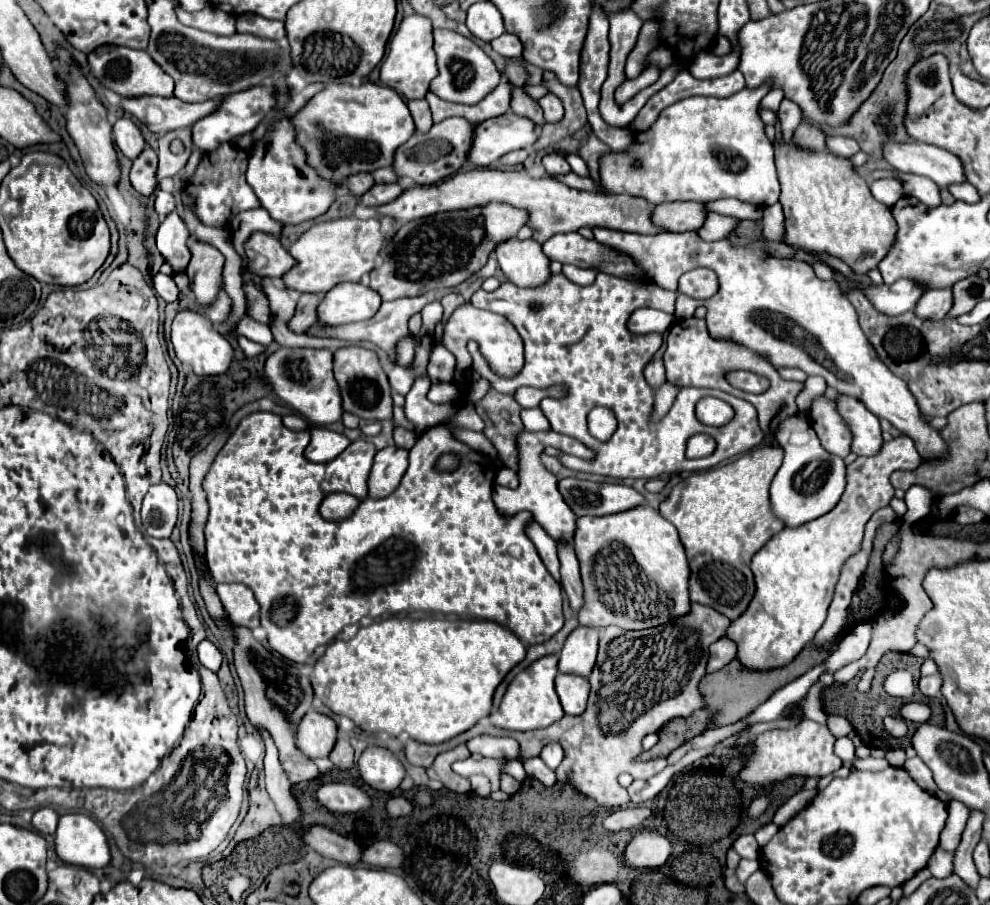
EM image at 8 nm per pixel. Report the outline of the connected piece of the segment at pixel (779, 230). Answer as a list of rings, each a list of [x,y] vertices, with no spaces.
[[[779,202],[763,208],[763,237],[772,241],[784,243],[785,216]]]

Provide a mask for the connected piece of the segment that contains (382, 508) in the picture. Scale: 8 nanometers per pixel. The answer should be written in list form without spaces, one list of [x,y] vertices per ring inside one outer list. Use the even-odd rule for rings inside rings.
[[[466,403],[447,421],[437,423],[435,427],[427,429],[417,439],[415,447],[409,451],[409,467],[407,467],[407,471],[401,479],[401,485],[395,489],[393,495],[389,495],[385,499],[369,499],[367,497],[367,477],[369,477],[369,471],[371,471],[371,461],[373,461],[373,445],[369,441],[357,439],[333,461],[317,465],[317,463],[307,461],[305,455],[303,455],[305,447],[309,445],[309,429],[291,431],[281,423],[279,415],[269,413],[269,411],[255,411],[255,413],[241,419],[237,429],[231,433],[231,437],[223,445],[223,449],[217,453],[209,473],[205,475],[203,489],[207,493],[207,503],[209,503],[209,519],[205,523],[205,559],[207,559],[207,567],[213,575],[213,579],[217,583],[243,583],[255,593],[255,599],[261,605],[261,627],[267,631],[267,641],[269,641],[271,649],[275,649],[277,653],[281,653],[283,657],[287,657],[291,661],[305,663],[305,659],[311,657],[315,647],[327,645],[329,641],[333,641],[343,631],[345,625],[359,623],[363,617],[373,617],[375,619],[383,613],[397,615],[401,611],[407,611],[407,613],[425,611],[425,613],[447,613],[447,615],[471,615],[471,617],[479,617],[479,619],[489,619],[489,621],[495,621],[499,625],[509,625],[509,629],[527,645],[543,643],[543,641],[551,639],[563,627],[561,585],[551,577],[551,573],[547,573],[545,563],[541,561],[535,545],[529,541],[529,537],[523,531],[527,521],[533,519],[531,513],[521,511],[521,513],[515,513],[511,517],[505,517],[505,515],[495,511],[491,493],[493,493],[493,483],[495,483],[495,475],[497,475],[495,469],[497,467],[495,467],[493,459],[483,457],[481,453],[473,451],[469,445],[457,441],[453,437],[451,425],[453,425],[453,429],[471,429],[471,431],[483,431],[485,429],[485,423],[477,414],[474,405]],[[443,451],[455,451],[455,453],[461,455],[461,465],[453,473],[439,473],[439,471],[433,469],[433,463],[437,461],[437,457]],[[331,491],[345,491],[345,493],[351,493],[351,495],[361,499],[361,505],[357,507],[357,511],[349,519],[333,523],[333,521],[325,521],[319,515],[319,503]]]

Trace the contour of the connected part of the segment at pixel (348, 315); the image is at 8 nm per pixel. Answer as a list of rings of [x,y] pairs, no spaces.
[[[339,283],[323,297],[317,315],[319,321],[335,327],[375,317],[379,307],[381,295],[363,283]]]

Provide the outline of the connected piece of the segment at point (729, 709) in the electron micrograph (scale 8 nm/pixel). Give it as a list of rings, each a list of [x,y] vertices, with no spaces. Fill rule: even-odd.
[[[835,643],[827,645],[825,651],[813,651],[811,647],[805,647],[789,665],[781,667],[781,669],[773,669],[773,671],[765,671],[765,673],[751,673],[745,671],[739,661],[731,661],[729,665],[725,665],[723,669],[705,675],[701,679],[701,695],[705,699],[705,707],[695,711],[687,721],[689,723],[667,723],[661,731],[659,731],[659,743],[649,751],[649,757],[667,757],[673,749],[677,749],[679,745],[683,745],[687,739],[707,731],[707,729],[717,729],[717,727],[725,727],[731,723],[737,723],[741,719],[745,719],[751,711],[755,711],[761,703],[765,703],[777,689],[781,689],[783,685],[791,683],[793,679],[801,677],[803,673],[807,673],[811,667],[819,665],[831,651],[835,649]]]

